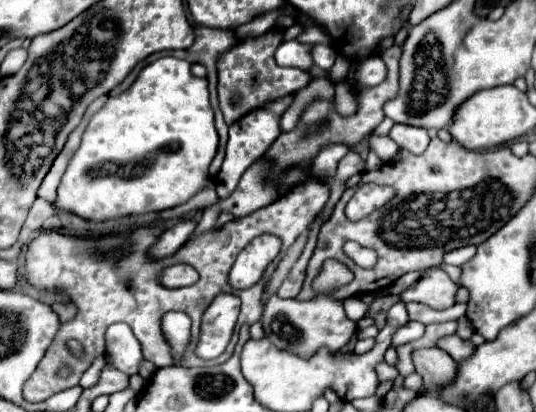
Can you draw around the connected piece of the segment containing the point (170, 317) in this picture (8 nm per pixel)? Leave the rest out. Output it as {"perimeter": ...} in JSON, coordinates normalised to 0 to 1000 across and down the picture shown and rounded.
{"perimeter":[[[313,757],[302,772],[302,801],[321,840],[325,869],[336,869],[354,820],[354,772],[343,757]]]}

